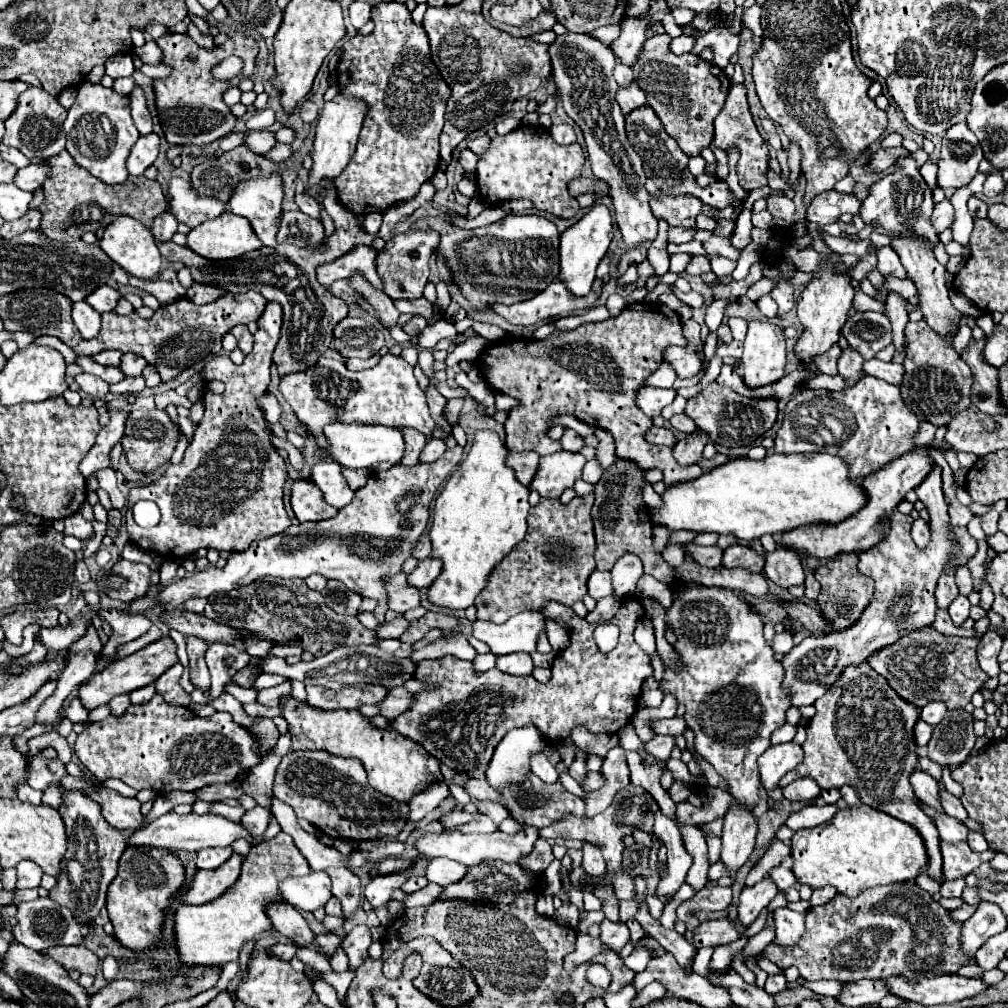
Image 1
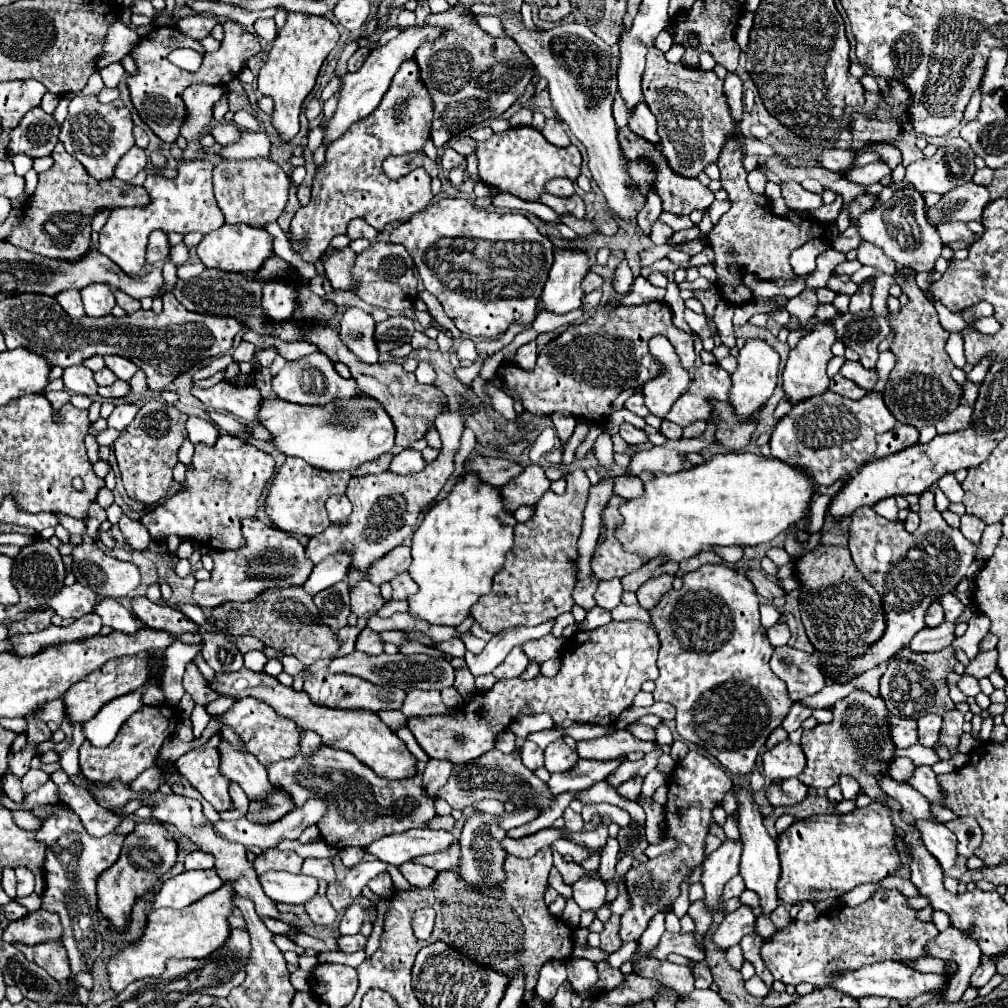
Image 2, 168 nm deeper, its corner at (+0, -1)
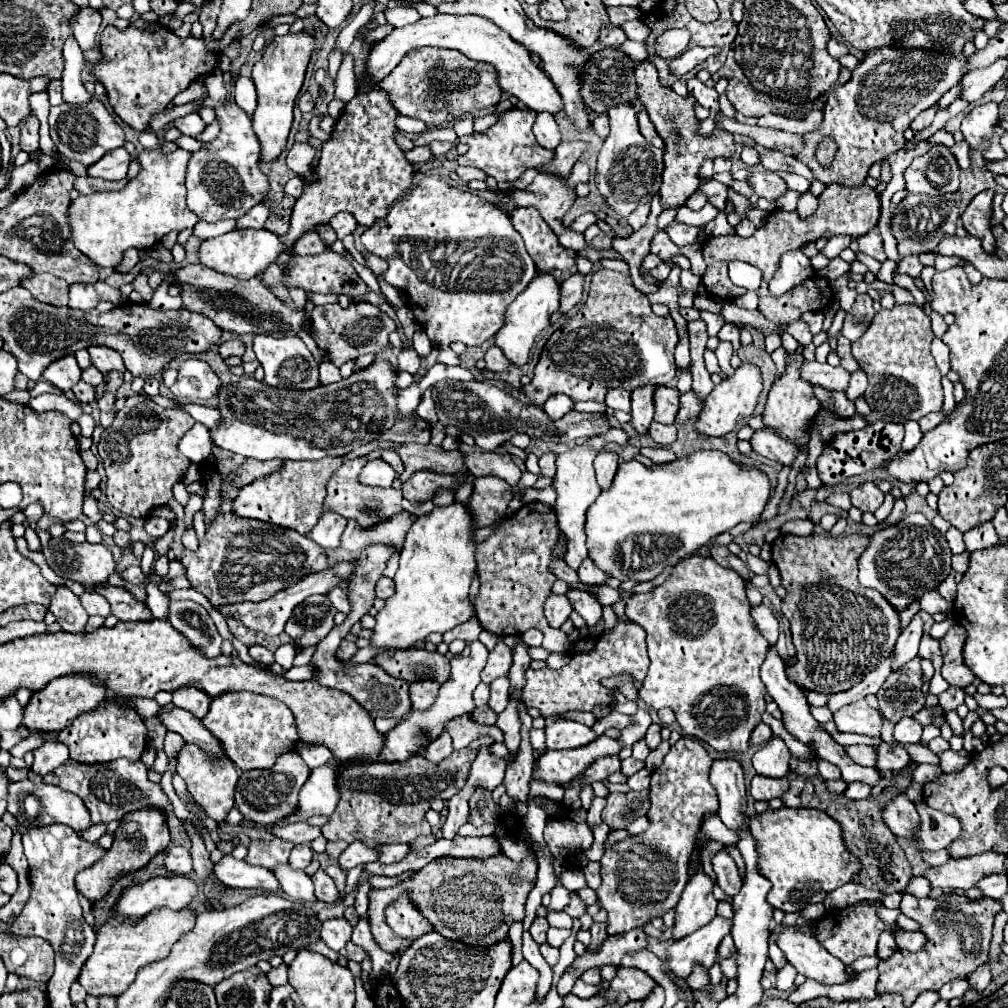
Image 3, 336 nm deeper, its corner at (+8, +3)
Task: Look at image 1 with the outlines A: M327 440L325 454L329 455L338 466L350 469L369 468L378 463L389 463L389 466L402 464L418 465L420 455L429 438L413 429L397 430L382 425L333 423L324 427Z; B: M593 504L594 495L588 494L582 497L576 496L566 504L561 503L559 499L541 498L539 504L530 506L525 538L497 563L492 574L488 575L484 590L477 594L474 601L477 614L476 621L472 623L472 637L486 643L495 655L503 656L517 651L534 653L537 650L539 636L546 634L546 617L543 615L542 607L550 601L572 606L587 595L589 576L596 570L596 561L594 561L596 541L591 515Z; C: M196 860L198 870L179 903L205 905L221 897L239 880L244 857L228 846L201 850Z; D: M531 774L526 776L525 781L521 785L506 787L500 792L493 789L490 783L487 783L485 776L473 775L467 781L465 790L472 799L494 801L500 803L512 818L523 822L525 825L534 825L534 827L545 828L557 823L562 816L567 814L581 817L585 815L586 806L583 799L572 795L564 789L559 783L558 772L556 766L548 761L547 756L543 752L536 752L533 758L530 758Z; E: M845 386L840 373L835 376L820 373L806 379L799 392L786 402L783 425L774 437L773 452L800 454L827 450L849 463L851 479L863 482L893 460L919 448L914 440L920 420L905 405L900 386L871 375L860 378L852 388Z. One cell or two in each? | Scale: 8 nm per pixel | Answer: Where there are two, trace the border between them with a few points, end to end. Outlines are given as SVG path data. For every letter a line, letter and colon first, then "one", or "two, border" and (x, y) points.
A: two, border (402, 430), (404, 452), (400, 460), (401, 463)
B: two, border (541, 610), (519, 611), (500, 623), (476, 620)
C: two, border (233, 852), (225, 862), (215, 868), (198, 869)
D: two, border (532, 771), (545, 782), (551, 783), (558, 780)
E: two, border (845, 388), (839, 390), (803, 388), (799, 391)

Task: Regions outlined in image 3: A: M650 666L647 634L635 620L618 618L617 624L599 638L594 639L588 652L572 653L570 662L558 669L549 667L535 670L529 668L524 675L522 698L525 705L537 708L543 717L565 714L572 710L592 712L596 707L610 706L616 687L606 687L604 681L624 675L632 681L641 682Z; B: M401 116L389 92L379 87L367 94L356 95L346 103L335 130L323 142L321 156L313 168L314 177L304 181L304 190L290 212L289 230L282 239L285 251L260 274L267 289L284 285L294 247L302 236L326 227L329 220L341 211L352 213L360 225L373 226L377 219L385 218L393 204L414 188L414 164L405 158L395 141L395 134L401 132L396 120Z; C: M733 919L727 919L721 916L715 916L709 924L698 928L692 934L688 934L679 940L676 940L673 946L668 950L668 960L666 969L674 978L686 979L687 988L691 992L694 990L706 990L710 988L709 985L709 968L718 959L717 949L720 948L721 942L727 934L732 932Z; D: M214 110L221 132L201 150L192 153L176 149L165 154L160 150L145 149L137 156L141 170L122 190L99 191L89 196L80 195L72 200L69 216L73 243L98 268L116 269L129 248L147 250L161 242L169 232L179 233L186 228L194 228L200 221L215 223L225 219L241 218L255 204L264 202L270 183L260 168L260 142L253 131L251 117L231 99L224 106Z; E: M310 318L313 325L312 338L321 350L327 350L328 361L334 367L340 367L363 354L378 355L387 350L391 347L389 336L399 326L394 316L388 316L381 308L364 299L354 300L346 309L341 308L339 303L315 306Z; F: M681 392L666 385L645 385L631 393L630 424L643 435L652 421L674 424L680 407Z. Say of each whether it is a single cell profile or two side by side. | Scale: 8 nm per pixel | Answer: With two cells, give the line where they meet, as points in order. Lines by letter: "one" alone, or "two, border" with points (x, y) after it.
A: one
B: one
C: two, border (708, 970), (699, 962), (696, 962), (686, 979)
D: two, border (192, 153), (188, 160), (185, 176), (185, 201), (200, 220)
E: one
F: two, border (657, 386), (653, 397), (653, 420)

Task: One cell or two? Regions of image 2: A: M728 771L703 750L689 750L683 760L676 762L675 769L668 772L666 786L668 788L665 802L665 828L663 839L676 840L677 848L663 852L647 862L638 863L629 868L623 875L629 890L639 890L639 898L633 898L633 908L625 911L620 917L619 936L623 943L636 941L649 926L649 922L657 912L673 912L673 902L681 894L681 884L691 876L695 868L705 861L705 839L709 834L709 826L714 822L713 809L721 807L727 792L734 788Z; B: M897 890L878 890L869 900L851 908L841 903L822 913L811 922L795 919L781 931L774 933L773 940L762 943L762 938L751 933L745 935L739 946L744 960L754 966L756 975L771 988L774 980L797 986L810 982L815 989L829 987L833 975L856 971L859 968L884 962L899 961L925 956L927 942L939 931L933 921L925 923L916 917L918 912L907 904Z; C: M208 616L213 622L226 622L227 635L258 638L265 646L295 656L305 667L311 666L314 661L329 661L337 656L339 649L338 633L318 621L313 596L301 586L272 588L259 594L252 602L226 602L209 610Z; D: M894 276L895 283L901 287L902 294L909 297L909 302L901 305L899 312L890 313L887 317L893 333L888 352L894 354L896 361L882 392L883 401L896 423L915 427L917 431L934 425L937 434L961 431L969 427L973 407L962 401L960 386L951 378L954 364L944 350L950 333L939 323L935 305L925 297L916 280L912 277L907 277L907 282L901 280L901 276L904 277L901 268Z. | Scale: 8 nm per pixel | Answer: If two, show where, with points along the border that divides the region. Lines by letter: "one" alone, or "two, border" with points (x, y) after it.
A: one
B: two, border (762, 943), (759, 955), (764, 966), (774, 979)
C: one
D: two, border (963, 402), (948, 413), (934, 425)

